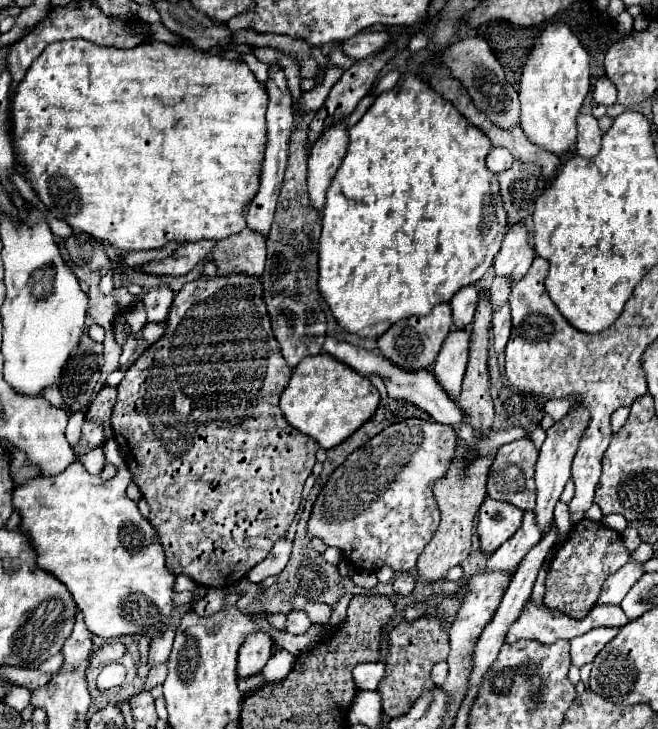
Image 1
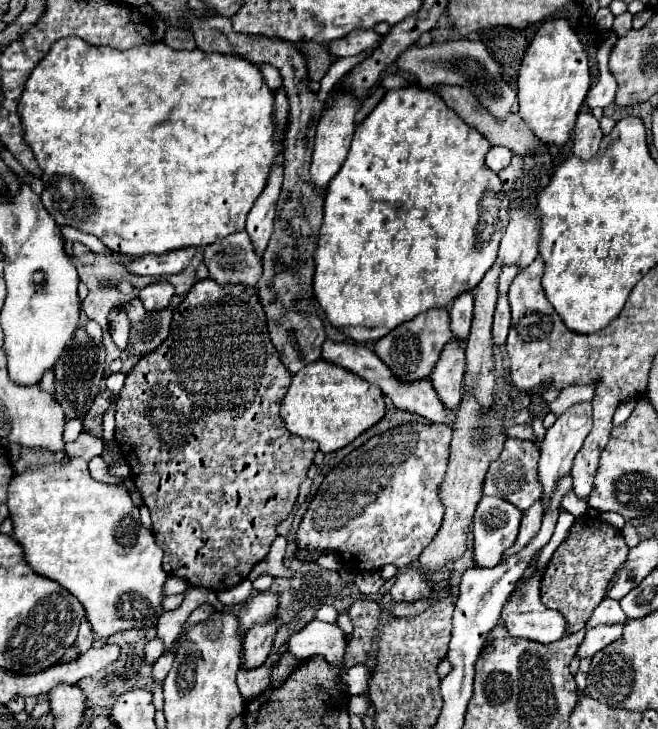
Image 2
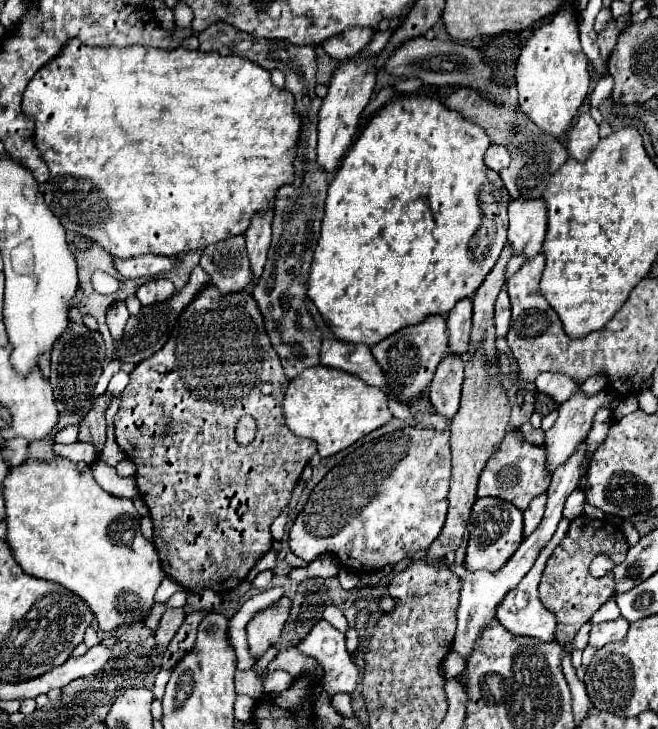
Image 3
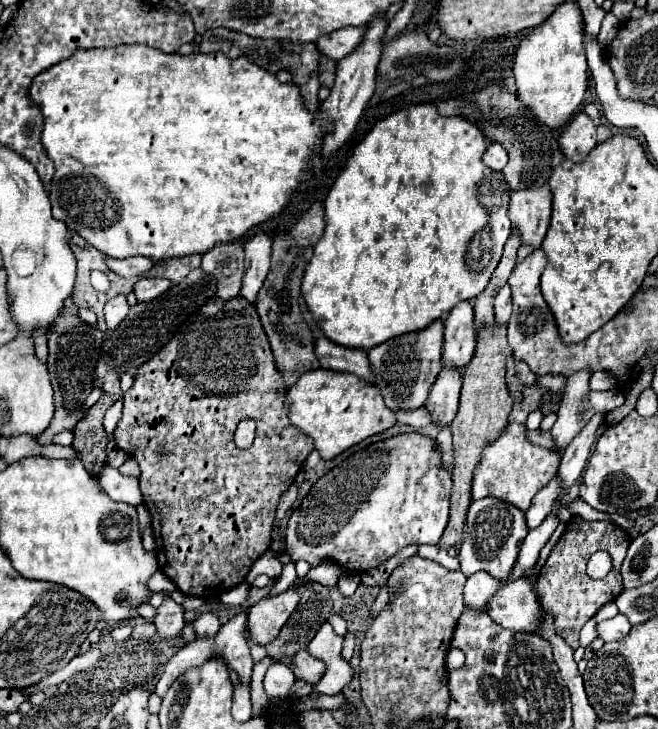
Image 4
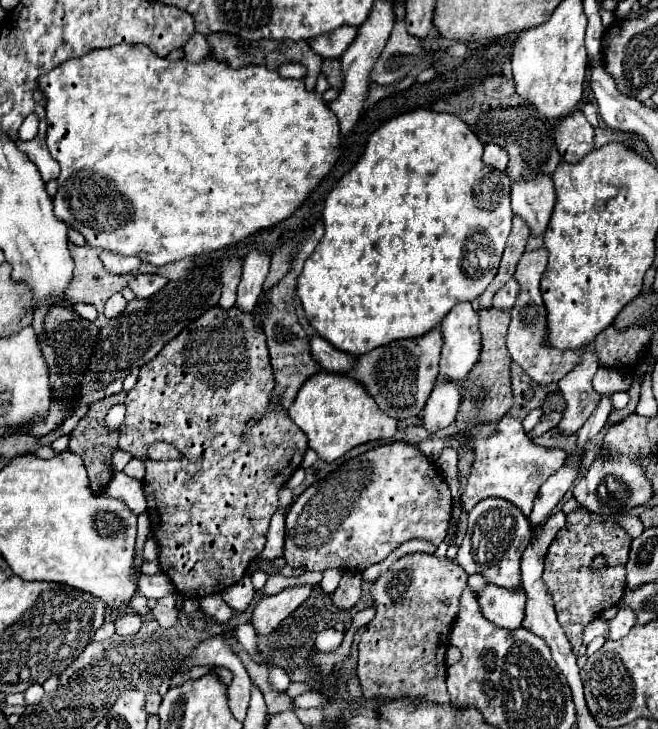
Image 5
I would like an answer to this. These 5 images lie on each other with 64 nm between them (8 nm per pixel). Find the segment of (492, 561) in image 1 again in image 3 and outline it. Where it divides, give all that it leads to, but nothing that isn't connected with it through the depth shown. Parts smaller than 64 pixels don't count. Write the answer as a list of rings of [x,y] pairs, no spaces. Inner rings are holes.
[[[546,492],[540,494],[540,496],[536,496],[536,498],[530,502],[528,510],[524,510],[524,534],[526,534],[526,536],[532,534],[532,532],[538,528],[540,518],[544,516],[544,502],[546,502]]]

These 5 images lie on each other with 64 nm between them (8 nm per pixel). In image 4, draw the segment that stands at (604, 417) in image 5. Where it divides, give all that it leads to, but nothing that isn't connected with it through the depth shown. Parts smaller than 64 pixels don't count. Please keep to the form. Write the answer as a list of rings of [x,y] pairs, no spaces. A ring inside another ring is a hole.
[[[594,414],[592,420],[582,428],[582,432],[564,450],[560,470],[558,470],[558,476],[564,482],[564,492],[580,478],[580,474],[582,474],[586,462],[588,462],[590,446],[596,438],[596,430],[600,428],[600,422],[604,422],[604,414]]]

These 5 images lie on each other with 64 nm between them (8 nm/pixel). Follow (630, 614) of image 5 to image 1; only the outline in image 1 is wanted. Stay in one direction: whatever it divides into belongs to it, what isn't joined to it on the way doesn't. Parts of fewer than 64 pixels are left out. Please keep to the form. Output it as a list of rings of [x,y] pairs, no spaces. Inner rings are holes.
[[[594,628],[584,636],[576,636],[572,640],[572,664],[584,666],[594,660],[594,656],[618,634],[618,628]]]

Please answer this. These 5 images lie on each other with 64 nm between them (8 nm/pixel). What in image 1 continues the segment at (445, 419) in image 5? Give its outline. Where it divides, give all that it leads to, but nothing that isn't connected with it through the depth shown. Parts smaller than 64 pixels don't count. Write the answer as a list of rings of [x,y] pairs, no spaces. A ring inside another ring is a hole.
[[[470,330],[450,332],[432,368],[432,374],[440,382],[442,390],[454,400],[460,398],[460,386],[468,362],[468,348],[470,348]]]

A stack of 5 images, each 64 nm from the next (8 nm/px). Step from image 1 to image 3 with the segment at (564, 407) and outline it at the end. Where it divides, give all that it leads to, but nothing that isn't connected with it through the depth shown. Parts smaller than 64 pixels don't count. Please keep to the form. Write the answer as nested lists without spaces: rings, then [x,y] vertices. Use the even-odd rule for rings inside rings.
[[[540,374],[536,380],[536,388],[538,388],[538,392],[552,396],[558,406],[562,402],[566,402],[570,398],[570,394],[574,394],[574,390],[576,390],[574,380],[570,380],[568,376],[562,376],[562,374]],[[596,374],[596,376],[588,378],[588,380],[582,384],[582,390],[584,390],[586,394],[596,394],[596,392],[600,392],[600,390],[604,390],[604,388],[608,388],[608,378],[604,378],[604,374]]]

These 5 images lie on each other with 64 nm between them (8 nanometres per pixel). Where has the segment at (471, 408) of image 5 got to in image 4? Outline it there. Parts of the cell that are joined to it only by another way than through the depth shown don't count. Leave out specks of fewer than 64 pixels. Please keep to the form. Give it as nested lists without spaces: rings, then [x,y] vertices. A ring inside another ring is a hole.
[[[494,324],[494,326],[482,326],[478,330],[478,344],[476,354],[468,368],[462,372],[462,396],[460,396],[460,408],[450,424],[452,436],[454,436],[454,488],[450,496],[450,522],[444,530],[444,536],[438,546],[452,548],[462,540],[462,528],[466,522],[466,512],[470,506],[470,486],[472,486],[472,474],[480,460],[482,448],[500,436],[504,426],[508,424],[508,416],[512,410],[512,398],[508,394],[506,386],[506,358],[510,356],[510,348],[506,344],[506,326]]]

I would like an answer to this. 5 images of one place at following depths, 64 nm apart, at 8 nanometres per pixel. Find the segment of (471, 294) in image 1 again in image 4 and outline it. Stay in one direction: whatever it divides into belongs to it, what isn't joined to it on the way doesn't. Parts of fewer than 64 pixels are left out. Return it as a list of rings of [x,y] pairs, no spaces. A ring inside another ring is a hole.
[[[460,302],[444,320],[442,364],[462,370],[468,366],[476,350],[476,324],[470,302]]]

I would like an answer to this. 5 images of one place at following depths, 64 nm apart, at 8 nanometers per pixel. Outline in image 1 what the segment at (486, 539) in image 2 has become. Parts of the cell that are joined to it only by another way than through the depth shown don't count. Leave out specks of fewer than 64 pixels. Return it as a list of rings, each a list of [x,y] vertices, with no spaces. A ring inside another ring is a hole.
[[[484,498],[476,524],[482,552],[486,556],[492,556],[500,548],[500,544],[512,538],[512,534],[520,528],[520,522],[522,522],[520,508],[494,498]]]

